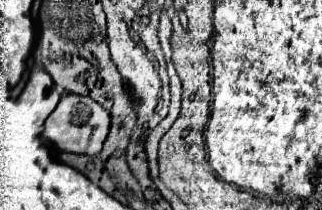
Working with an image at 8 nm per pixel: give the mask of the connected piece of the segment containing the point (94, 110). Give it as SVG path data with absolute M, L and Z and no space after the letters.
M63 94L57 108L45 120L43 136L47 140L51 140L63 152L93 156L97 152L101 152L103 140L109 132L109 124L111 124L109 112L101 104L97 104L93 98L81 96L81 94Z

